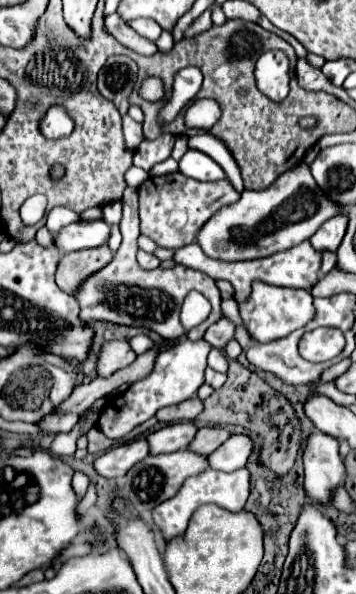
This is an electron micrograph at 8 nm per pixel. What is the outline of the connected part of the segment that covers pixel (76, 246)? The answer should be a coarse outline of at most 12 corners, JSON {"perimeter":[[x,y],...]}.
{"perimeter":[[76,221],[56,233],[64,253],[94,249],[110,239],[110,225]]}

